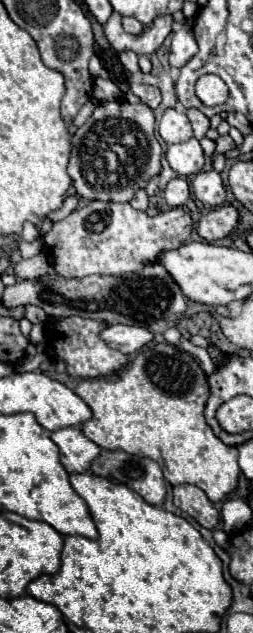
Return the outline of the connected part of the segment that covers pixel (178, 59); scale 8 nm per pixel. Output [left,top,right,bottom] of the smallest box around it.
[169,24,197,68]

